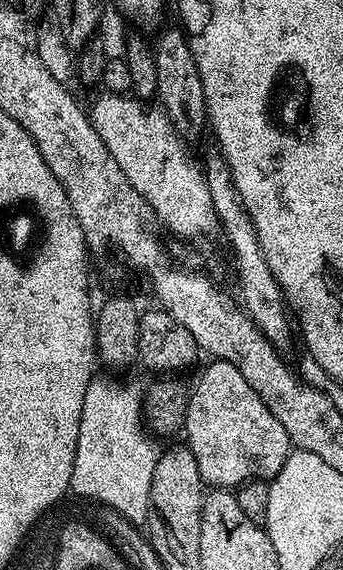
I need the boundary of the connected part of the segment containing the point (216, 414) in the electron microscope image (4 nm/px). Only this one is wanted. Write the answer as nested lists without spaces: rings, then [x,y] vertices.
[[[212,360],[210,364],[190,390],[185,422],[185,443],[193,451],[193,459],[197,459],[197,467],[204,482],[208,486],[231,491],[246,481],[276,477],[285,467],[285,459],[293,451],[289,435],[285,435],[285,427],[277,423],[273,411],[261,403],[261,395],[249,387],[249,379],[245,379],[245,375],[241,375],[233,363]]]

